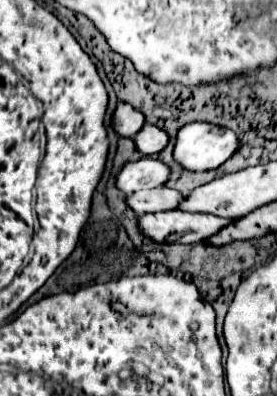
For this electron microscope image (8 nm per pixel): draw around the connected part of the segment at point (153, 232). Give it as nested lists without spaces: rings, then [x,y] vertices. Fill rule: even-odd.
[[[155,212],[139,216],[141,230],[155,242],[167,244],[199,244],[209,236],[217,234],[223,226],[233,224],[233,220],[225,220],[213,214],[203,212]]]

